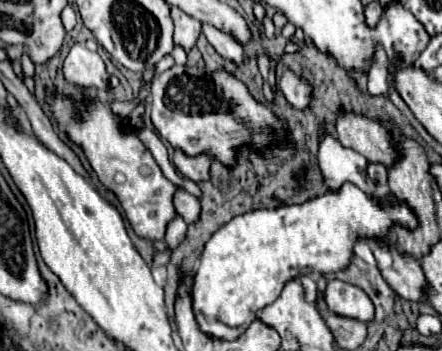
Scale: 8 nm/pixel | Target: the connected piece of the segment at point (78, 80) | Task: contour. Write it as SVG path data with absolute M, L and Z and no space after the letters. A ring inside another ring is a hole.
M81 44L71 46L63 62L63 76L69 84L79 88L97 88L97 90L109 88L109 76L103 58Z

